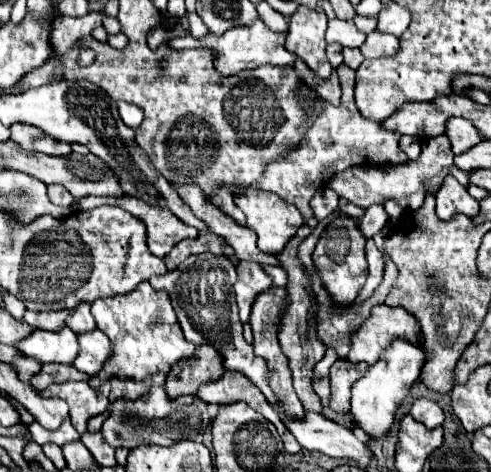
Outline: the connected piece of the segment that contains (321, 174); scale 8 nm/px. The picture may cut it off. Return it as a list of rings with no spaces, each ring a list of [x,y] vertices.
[[[340,64],[336,68],[338,78],[340,78],[340,88],[342,88],[342,98],[340,106],[324,106],[324,112],[316,118],[314,126],[306,132],[302,138],[298,150],[290,152],[286,158],[280,158],[272,162],[264,176],[254,182],[252,186],[262,188],[266,192],[274,192],[280,198],[292,202],[302,216],[308,220],[314,216],[310,208],[310,198],[316,194],[316,190],[326,184],[334,174],[343,172],[353,166],[363,166],[365,164],[384,164],[384,162],[404,163],[408,160],[404,152],[400,151],[398,158],[398,148],[401,135],[394,132],[386,132],[380,128],[378,122],[370,122],[358,114],[358,108],[354,104],[354,70]]]

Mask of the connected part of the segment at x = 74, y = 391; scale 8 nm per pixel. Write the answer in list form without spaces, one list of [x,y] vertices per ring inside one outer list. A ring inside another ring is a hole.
[[[110,380],[102,382],[98,390],[90,388],[88,382],[64,382],[58,386],[48,386],[40,392],[42,398],[60,398],[70,408],[70,420],[78,434],[86,432],[88,418],[102,414],[108,408]]]

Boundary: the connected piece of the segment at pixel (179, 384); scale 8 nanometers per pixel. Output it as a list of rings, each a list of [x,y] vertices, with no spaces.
[[[202,346],[202,350],[196,350],[196,356],[190,358],[190,362],[178,362],[178,366],[170,370],[164,388],[170,398],[196,394],[202,384],[210,384],[222,374],[222,358],[218,358],[218,352]]]

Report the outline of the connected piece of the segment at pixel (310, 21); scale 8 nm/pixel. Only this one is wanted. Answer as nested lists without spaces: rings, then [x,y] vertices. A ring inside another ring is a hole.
[[[300,6],[290,16],[290,28],[286,34],[286,50],[300,56],[318,78],[330,78],[332,66],[326,58],[326,14],[324,10],[310,10]]]

